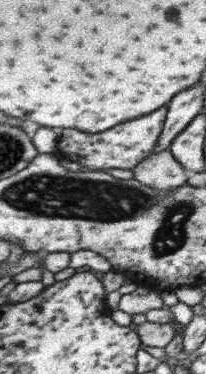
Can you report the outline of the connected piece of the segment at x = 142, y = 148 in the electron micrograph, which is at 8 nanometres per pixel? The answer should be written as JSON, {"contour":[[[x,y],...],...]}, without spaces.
{"contour":[[[169,106],[158,109],[156,114],[148,114],[144,118],[136,118],[136,122],[126,122],[124,126],[116,126],[116,130],[106,130],[100,134],[86,134],[86,132],[78,132],[78,130],[60,130],[60,138],[58,138],[58,148],[53,152],[54,157],[58,160],[70,160],[81,165],[81,171],[106,171],[110,169],[134,169],[139,166],[146,158],[151,157],[156,145],[159,144],[160,136],[162,136]]]}

